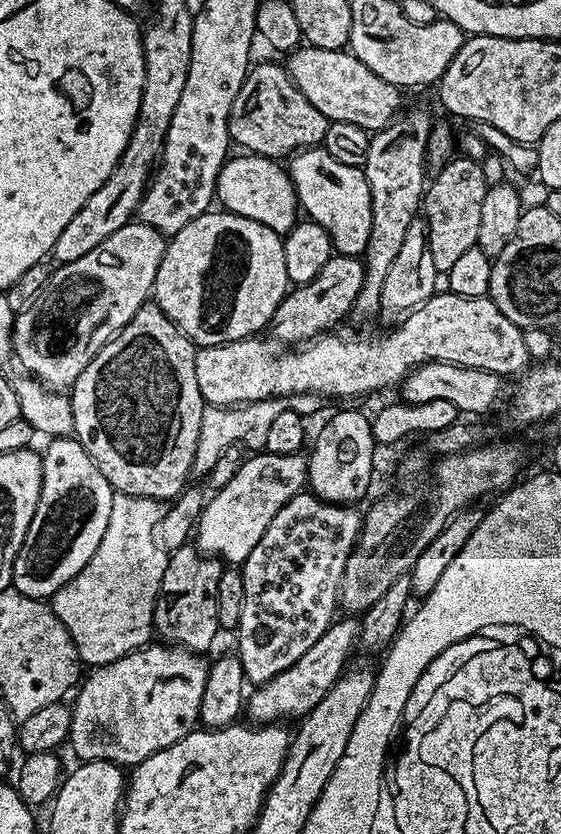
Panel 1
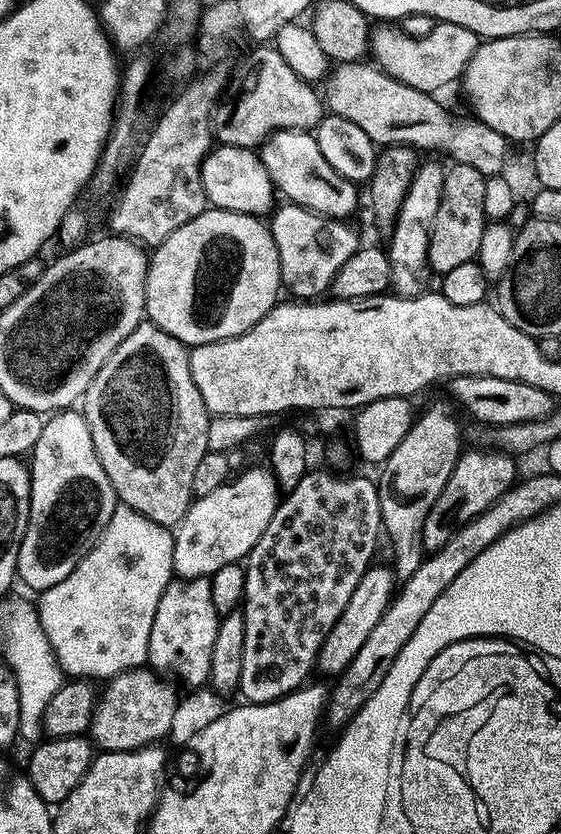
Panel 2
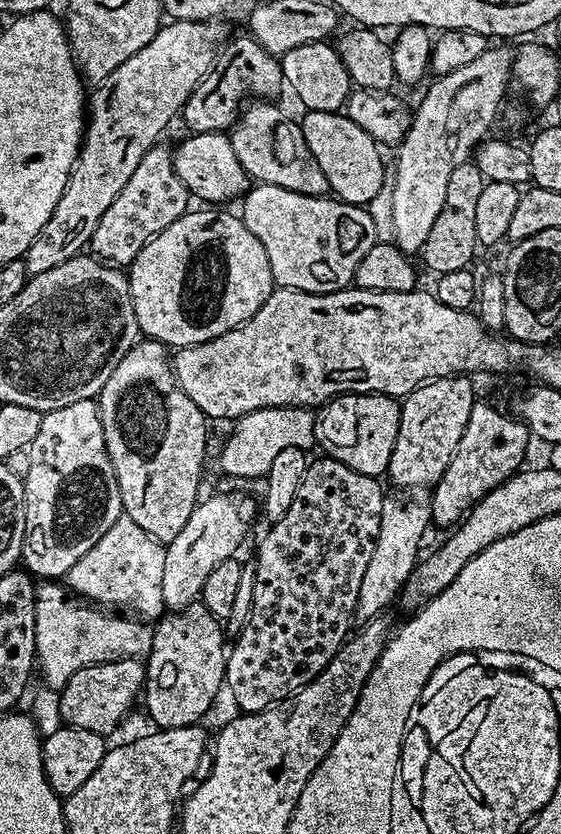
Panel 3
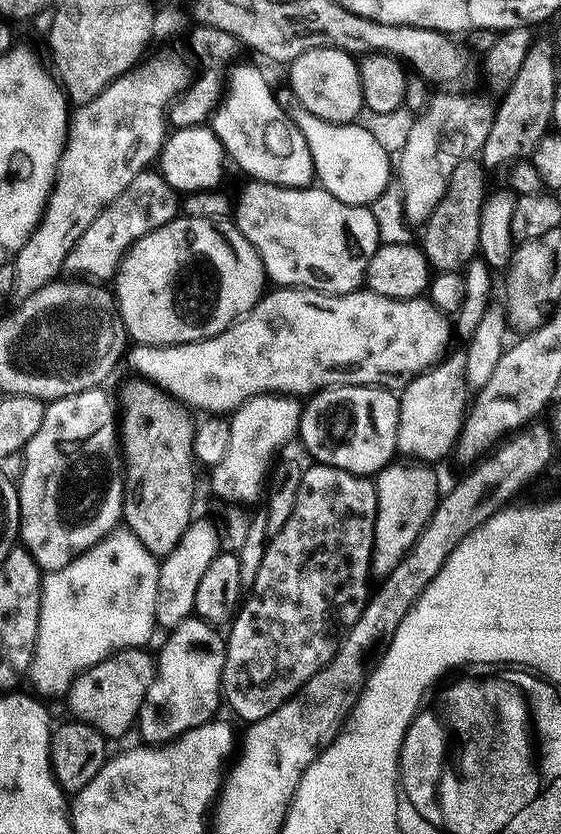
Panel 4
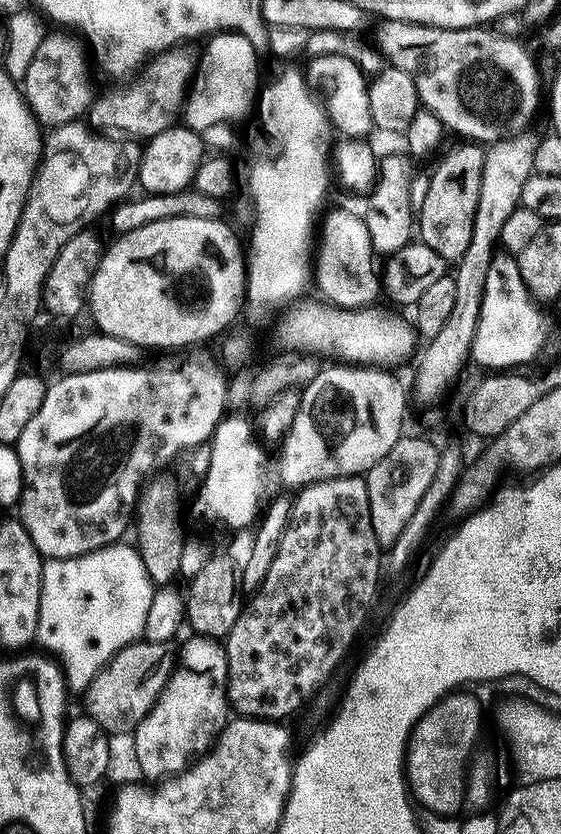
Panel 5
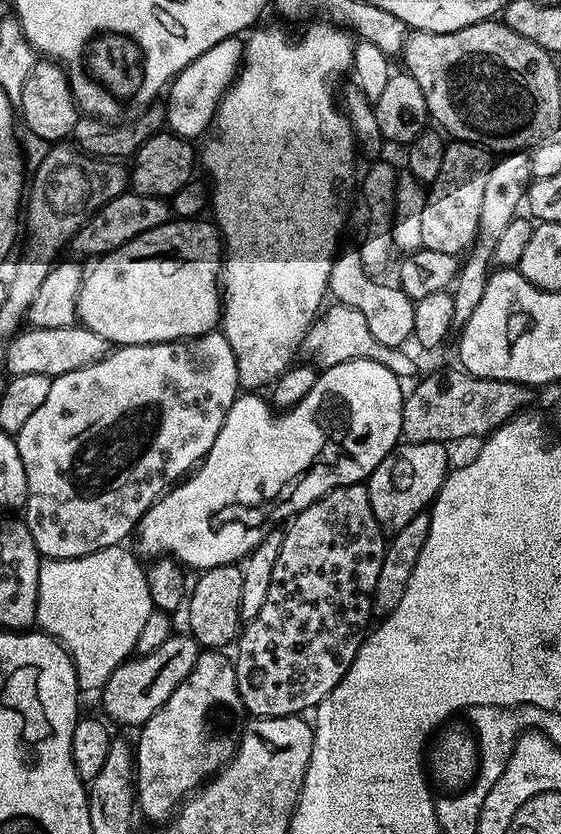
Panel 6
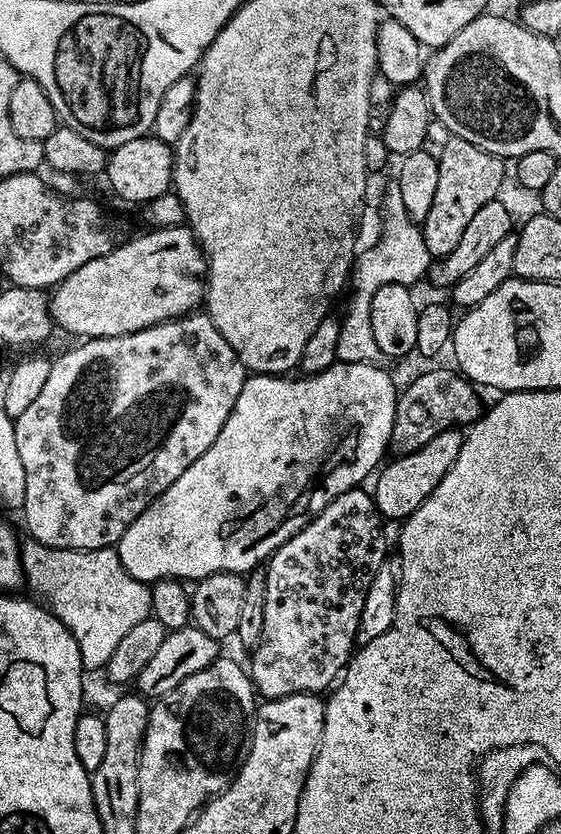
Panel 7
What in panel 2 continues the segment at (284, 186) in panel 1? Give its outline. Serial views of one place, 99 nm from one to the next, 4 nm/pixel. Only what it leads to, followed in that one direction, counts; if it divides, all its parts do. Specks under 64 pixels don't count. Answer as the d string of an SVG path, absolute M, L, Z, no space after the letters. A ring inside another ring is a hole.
M229 144L213 147L200 161L200 182L204 199L213 208L263 217L273 207L272 179L264 164L261 163L259 155L251 148L235 148Z

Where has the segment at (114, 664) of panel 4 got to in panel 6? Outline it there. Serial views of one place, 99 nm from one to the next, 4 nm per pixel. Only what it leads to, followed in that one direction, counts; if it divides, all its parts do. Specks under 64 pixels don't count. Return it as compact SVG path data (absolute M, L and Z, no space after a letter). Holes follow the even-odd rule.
M191 634L183 635L168 636L166 642L158 646L158 650L133 655L119 664L114 674L110 674L99 696L101 695L100 700L104 703L105 714L103 715L113 725L114 723L144 725L168 701L170 694L174 694L177 686L183 680L187 680L202 649Z

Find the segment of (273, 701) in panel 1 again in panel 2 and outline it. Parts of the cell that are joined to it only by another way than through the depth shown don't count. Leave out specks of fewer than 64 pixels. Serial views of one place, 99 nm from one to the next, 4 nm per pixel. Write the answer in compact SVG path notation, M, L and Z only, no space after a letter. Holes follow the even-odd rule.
M370 566L362 574L358 587L354 589L354 594L350 594L350 602L346 602L346 610L342 610L338 622L334 622L330 634L326 634L326 638L322 642L318 668L330 678L338 677L346 670L346 666L350 666L354 654L358 654L358 650L362 650L366 637L374 630L378 618L382 618L382 614L386 614L388 604L397 591L398 581L395 571L391 567L376 567Z

